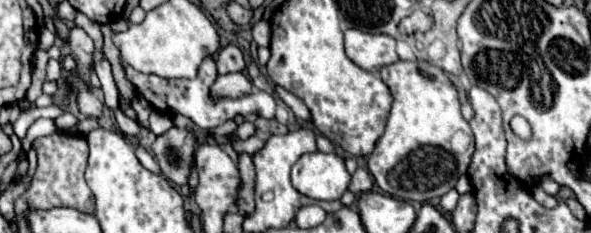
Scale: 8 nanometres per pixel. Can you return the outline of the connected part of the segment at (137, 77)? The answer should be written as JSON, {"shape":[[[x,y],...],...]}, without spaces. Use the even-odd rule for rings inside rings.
{"shape":[[[206,57],[206,61],[202,61],[194,81],[164,79],[164,77],[158,77],[158,75],[144,75],[144,73],[134,71],[130,65],[124,65],[124,71],[126,71],[126,79],[134,85],[136,93],[142,99],[146,99],[152,105],[152,109],[156,109],[160,113],[168,113],[168,115],[180,113],[180,115],[192,119],[200,129],[212,129],[212,127],[222,125],[228,119],[234,119],[236,115],[250,115],[250,113],[256,113],[256,115],[266,117],[266,119],[274,119],[276,103],[274,103],[272,95],[268,95],[264,91],[254,89],[248,95],[248,101],[236,101],[236,99],[230,99],[230,97],[210,97],[210,85],[214,85],[214,81],[218,77],[216,63],[214,63],[212,57]]]}

